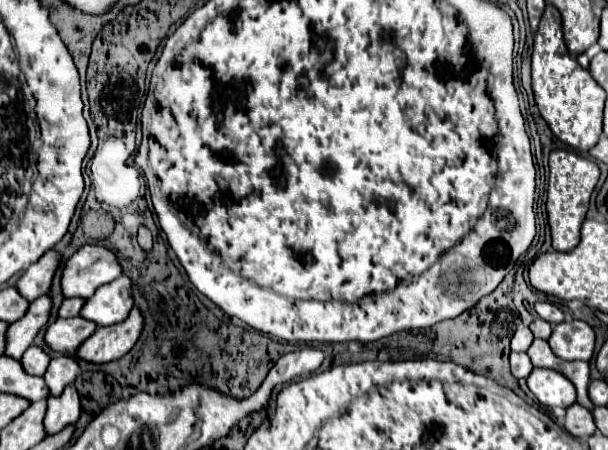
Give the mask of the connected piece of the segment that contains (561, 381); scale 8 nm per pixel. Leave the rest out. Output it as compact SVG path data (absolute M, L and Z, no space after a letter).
M533 368L527 378L527 386L535 394L535 398L547 408L567 408L575 404L577 398L575 386L561 372L551 369Z

